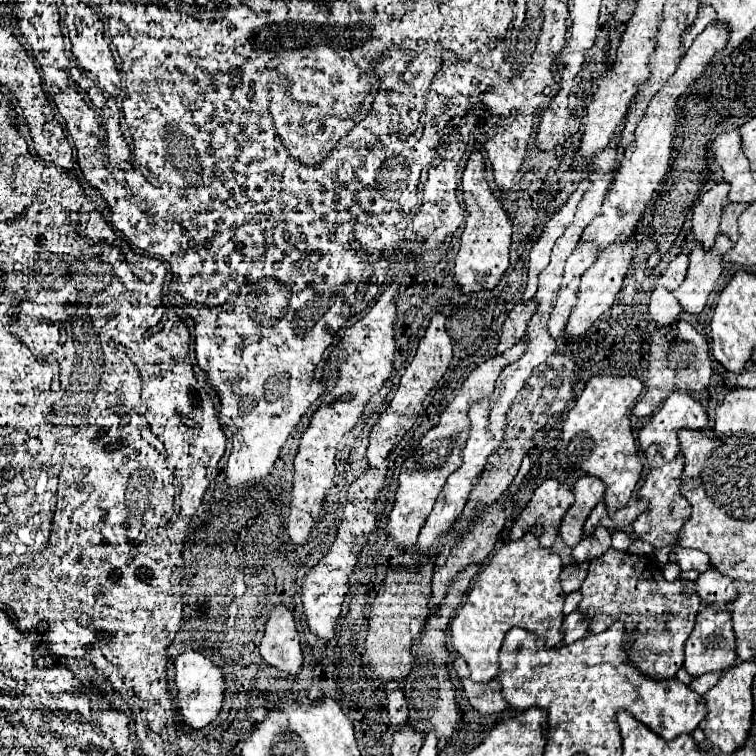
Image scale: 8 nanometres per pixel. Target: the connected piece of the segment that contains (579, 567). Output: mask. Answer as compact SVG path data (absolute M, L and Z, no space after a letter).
M573 563L573 565L567 565L563 567L561 571L561 587L565 593L573 593L581 587L585 575L587 575L587 569L589 569L589 563Z

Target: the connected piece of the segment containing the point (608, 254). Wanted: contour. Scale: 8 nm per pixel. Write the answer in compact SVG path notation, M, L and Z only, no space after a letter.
M627 239L623 245L609 245L599 257L597 261L593 263L593 267L589 267L583 277L581 277L581 285L579 285L579 293L577 293L577 305L571 309L571 315L565 323L565 329L563 329L563 341L565 343L571 343L577 335L583 335L599 315L603 315L615 301L615 295L619 293L621 289L621 283L623 283L623 277L629 269L629 263L631 263L631 255L635 251L635 239Z

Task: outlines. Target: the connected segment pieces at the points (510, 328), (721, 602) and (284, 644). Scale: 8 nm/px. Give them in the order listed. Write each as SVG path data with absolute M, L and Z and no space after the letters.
M529 301L527 305L519 303L505 319L503 329L501 329L501 339L497 345L497 353L505 353L507 349L511 349L523 335L527 329L527 321L529 317L535 313L535 301Z
M709 569L699 575L699 579L695 581L695 591L703 603L721 609L731 609L731 601L737 595L733 581L715 569Z
M277 603L271 611L259 649L261 657L269 665L285 673L297 673L297 669L301 667L303 655L299 645L299 633L291 611L283 603Z

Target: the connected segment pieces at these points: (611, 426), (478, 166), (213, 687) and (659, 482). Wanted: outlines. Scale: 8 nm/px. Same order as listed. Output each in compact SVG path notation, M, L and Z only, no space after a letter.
M607 375L591 377L585 383L581 395L575 399L575 405L567 413L567 419L561 429L561 445L563 445L563 453L565 453L567 461L571 465L581 467L587 475L599 477L607 485L603 501L605 501L609 513L615 513L617 509L623 509L629 503L629 499L635 491L635 485L641 477L641 471L643 471L641 453L639 453L639 447L635 445L635 437L631 433L631 421L629 421L631 409L637 401L641 389L643 389L643 383L629 375L627 377L607 377Z
M479 149L471 151L463 177L461 177L461 185L463 185L467 219L465 219L461 247L459 247L459 253L455 259L455 269L453 269L455 281L461 285L463 293L493 289L509 267L509 245L511 245L513 225L511 225L511 219L509 219L509 213L505 211L505 207L489 189L489 183L485 179L485 161L483 161L483 153Z
M185 651L179 657L175 657L175 683L177 683L177 701L181 715L185 717L185 723L201 729L207 723L211 723L217 713L221 711L223 705L223 691L225 691L225 681L221 671L201 653L197 651Z
M651 445L647 451L645 451L645 461L647 461L647 467L649 467L649 473L639 489L639 497L641 499L653 499L645 513L641 513L637 517L637 521L633 523L633 531L631 531L631 537L633 539L639 539L639 541L647 541L651 543L655 549L661 549L661 547L671 547L677 543L677 537L679 537L679 531L681 527L689 521L691 517L691 505L689 501L681 495L679 491L679 483L681 483L681 473L683 473L683 457L677 455L673 461L663 461L657 453L657 447Z

